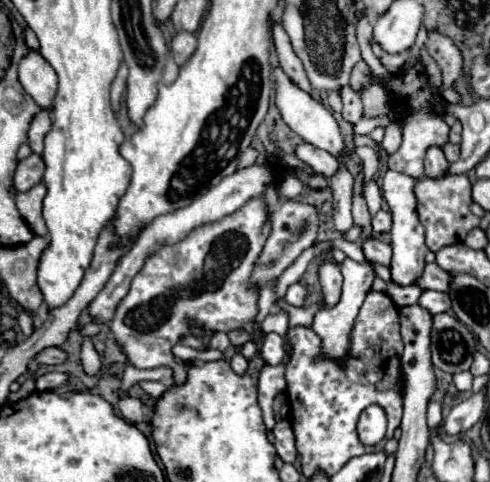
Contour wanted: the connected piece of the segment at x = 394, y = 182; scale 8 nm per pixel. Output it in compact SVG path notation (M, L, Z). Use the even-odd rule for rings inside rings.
M387 171L383 175L383 197L389 205L389 211L393 215L393 227L391 227L391 247L393 247L393 259L391 259L391 275L393 281L397 281L399 285L413 285L425 267L425 253L427 253L427 245L425 245L425 229L419 221L419 213L417 213L417 197L415 197L415 185L419 183L419 179L413 179L409 175L403 173L395 173L395 171Z

